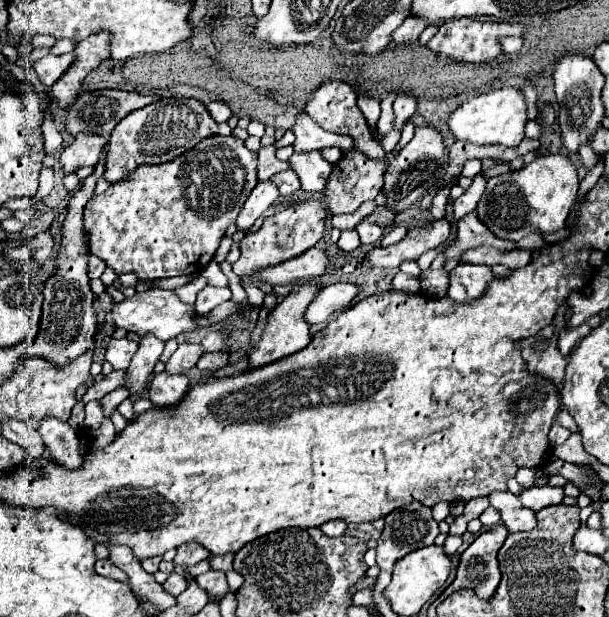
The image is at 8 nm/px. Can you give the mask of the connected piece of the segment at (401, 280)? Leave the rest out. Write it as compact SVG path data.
M402 271L396 273L392 285L394 285L396 291L408 291L408 293L412 293L412 291L420 291L420 281L418 281L416 277L412 277L412 275L404 275Z

